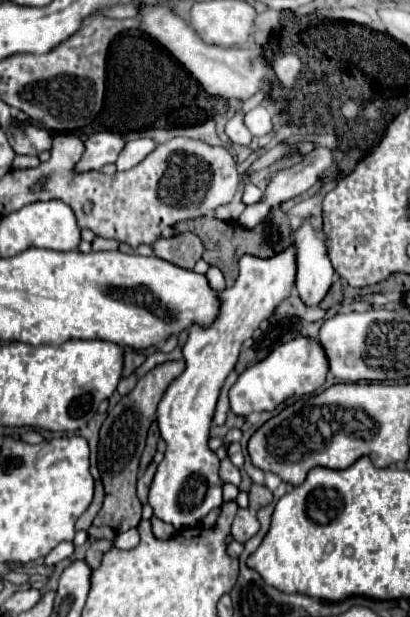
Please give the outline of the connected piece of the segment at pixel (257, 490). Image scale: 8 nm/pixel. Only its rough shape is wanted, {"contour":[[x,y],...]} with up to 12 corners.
{"contour":[[251,485],[249,509],[269,505],[273,493],[265,485]]}

